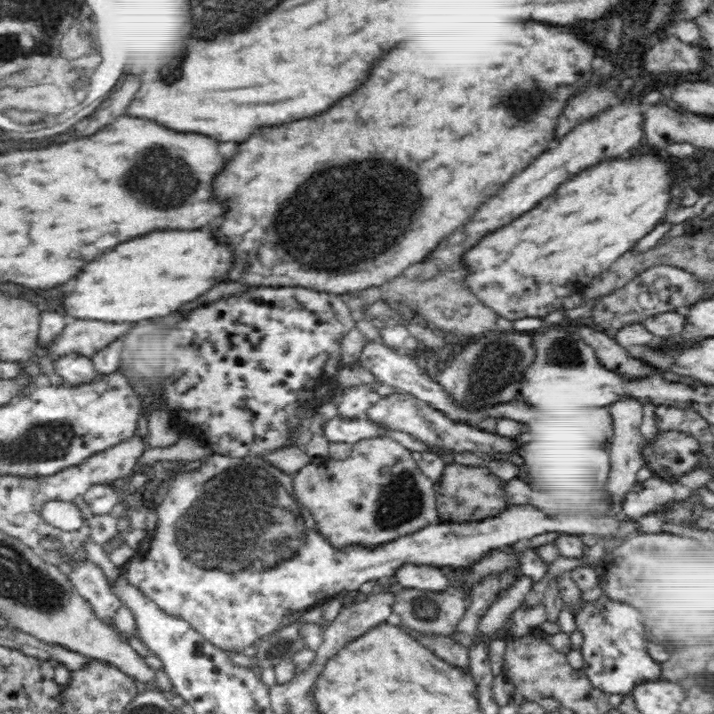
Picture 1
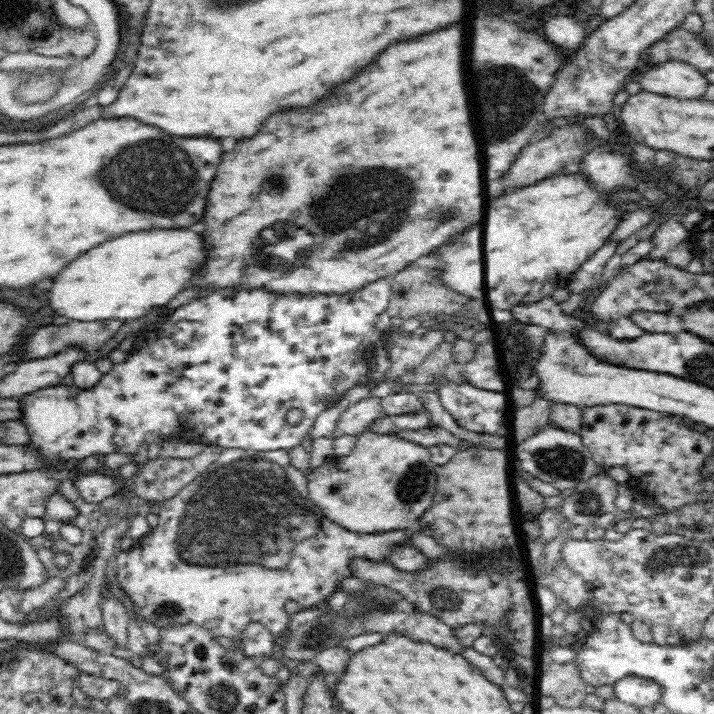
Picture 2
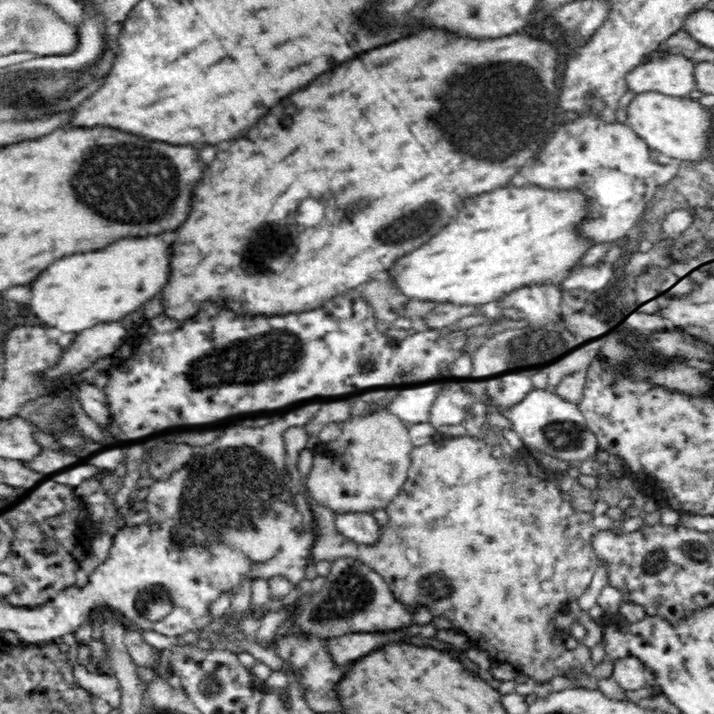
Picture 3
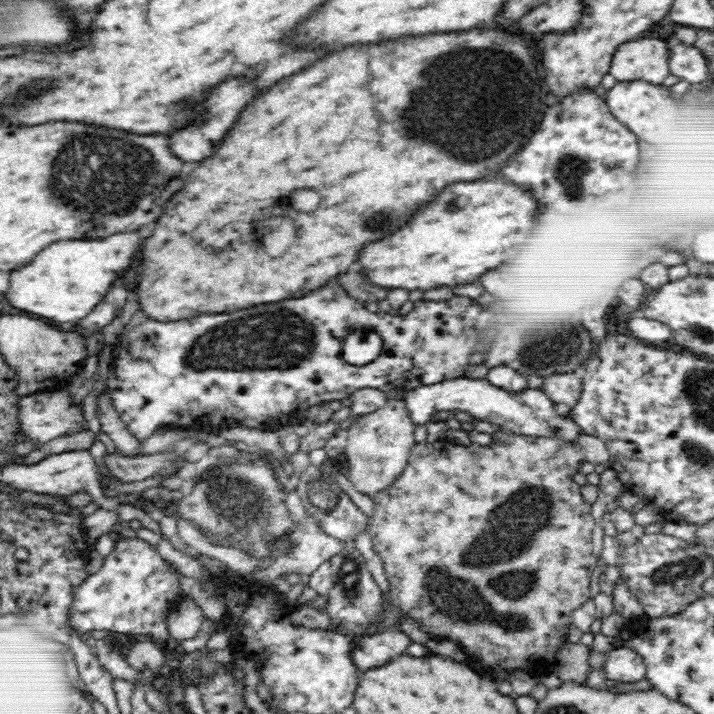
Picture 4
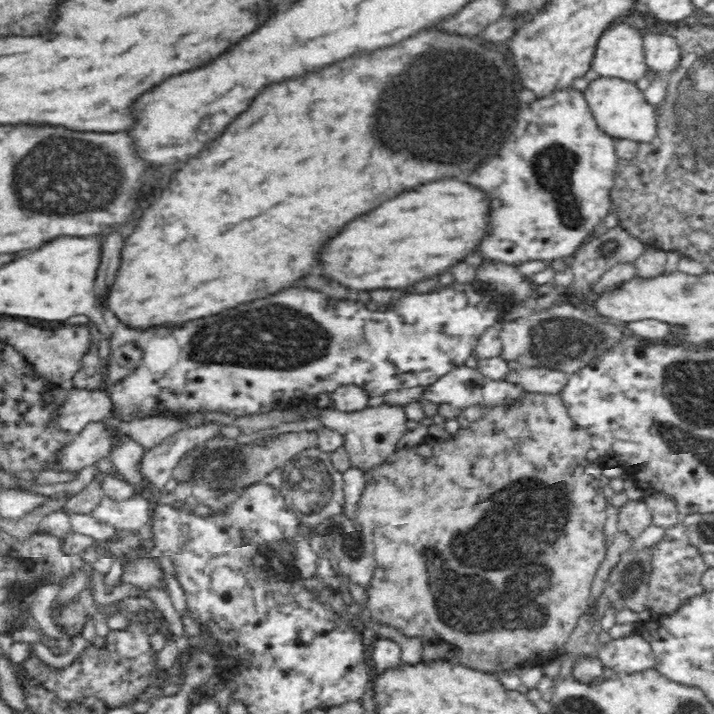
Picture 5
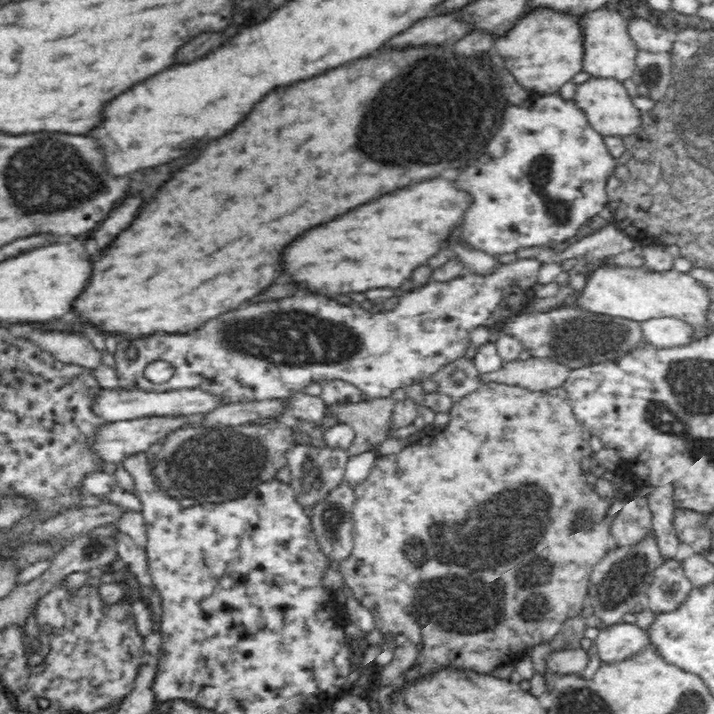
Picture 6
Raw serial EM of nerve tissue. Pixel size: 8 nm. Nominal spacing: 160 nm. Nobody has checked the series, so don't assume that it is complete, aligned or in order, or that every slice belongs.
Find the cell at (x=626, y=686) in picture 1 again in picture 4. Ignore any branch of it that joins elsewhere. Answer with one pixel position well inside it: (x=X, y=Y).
(x=700, y=657)

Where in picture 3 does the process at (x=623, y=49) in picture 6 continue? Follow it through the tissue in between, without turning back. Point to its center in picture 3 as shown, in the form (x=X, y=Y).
(x=668, y=75)

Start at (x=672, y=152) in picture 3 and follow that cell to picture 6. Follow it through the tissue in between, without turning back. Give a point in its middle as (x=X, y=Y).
(x=609, y=110)

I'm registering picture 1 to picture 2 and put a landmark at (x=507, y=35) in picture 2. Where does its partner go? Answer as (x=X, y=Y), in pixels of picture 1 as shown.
(x=527, y=33)

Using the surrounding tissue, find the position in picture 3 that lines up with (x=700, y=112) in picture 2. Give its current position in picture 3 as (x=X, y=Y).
(x=710, y=119)

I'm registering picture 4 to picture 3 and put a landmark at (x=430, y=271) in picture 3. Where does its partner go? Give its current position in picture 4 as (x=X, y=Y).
(x=427, y=261)

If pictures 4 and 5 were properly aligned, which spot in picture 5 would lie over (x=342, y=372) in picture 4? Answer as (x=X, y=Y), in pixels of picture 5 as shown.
(x=333, y=373)

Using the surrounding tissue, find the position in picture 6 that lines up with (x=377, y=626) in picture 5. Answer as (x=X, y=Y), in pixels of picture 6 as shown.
(x=362, y=630)

